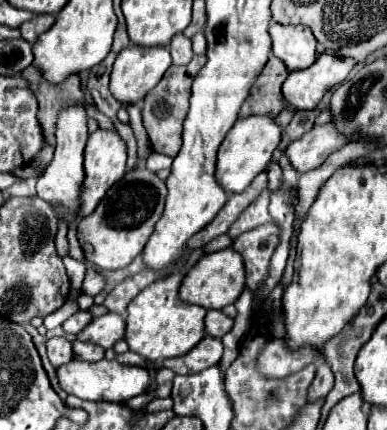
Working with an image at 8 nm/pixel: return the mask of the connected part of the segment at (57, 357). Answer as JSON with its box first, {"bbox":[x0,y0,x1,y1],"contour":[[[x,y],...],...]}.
{"bbox":[47,337,73,369],"contour":[[[51,337],[47,341],[47,355],[49,355],[49,361],[55,369],[69,363],[73,359],[71,341],[67,341],[65,337]]]}

